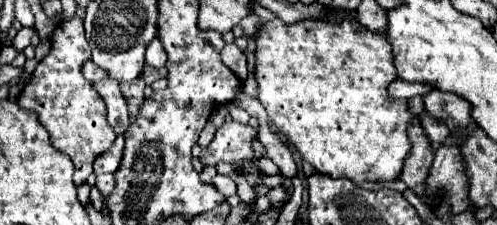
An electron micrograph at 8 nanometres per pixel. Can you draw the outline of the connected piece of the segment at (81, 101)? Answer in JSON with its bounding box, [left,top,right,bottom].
[17,16,115,186]

